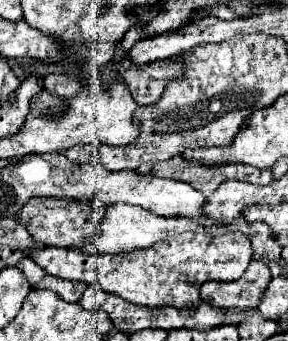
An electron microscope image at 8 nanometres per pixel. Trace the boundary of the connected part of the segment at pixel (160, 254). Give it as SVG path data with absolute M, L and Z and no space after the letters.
M183 233L177 237L167 237L165 241L159 241L149 249L135 249L133 253L89 255L77 253L75 249L37 247L29 255L49 275L69 281L85 281L87 285L99 283L105 291L115 293L131 303L151 307L169 305L175 309L193 309L201 303L199 287L211 279L215 281L239 279L251 261L253 249L243 233L225 233L217 237L207 233Z

